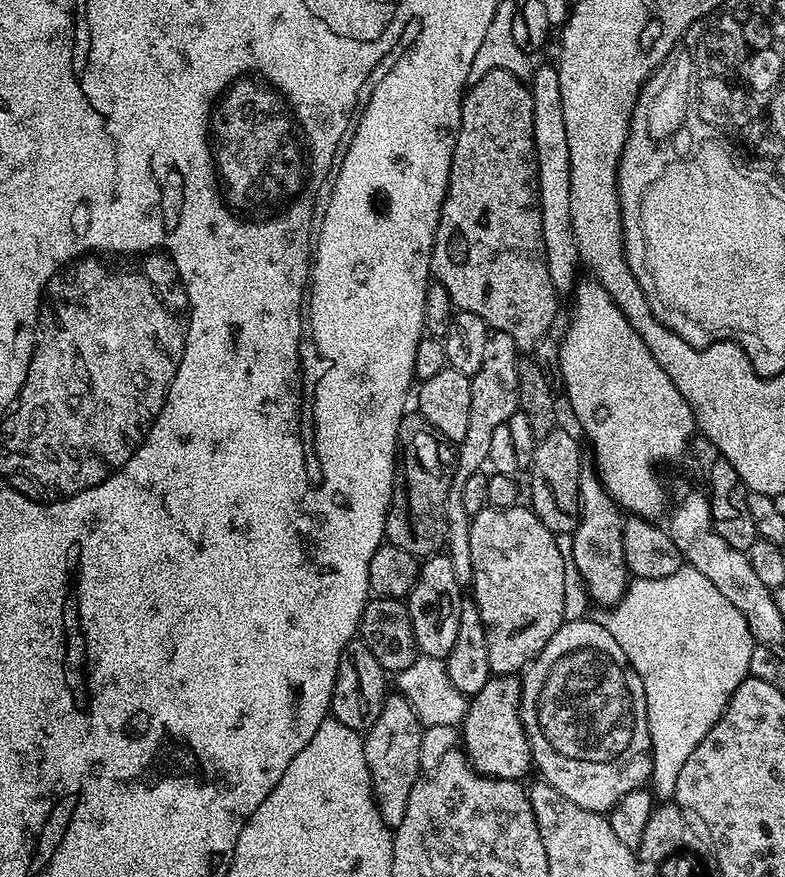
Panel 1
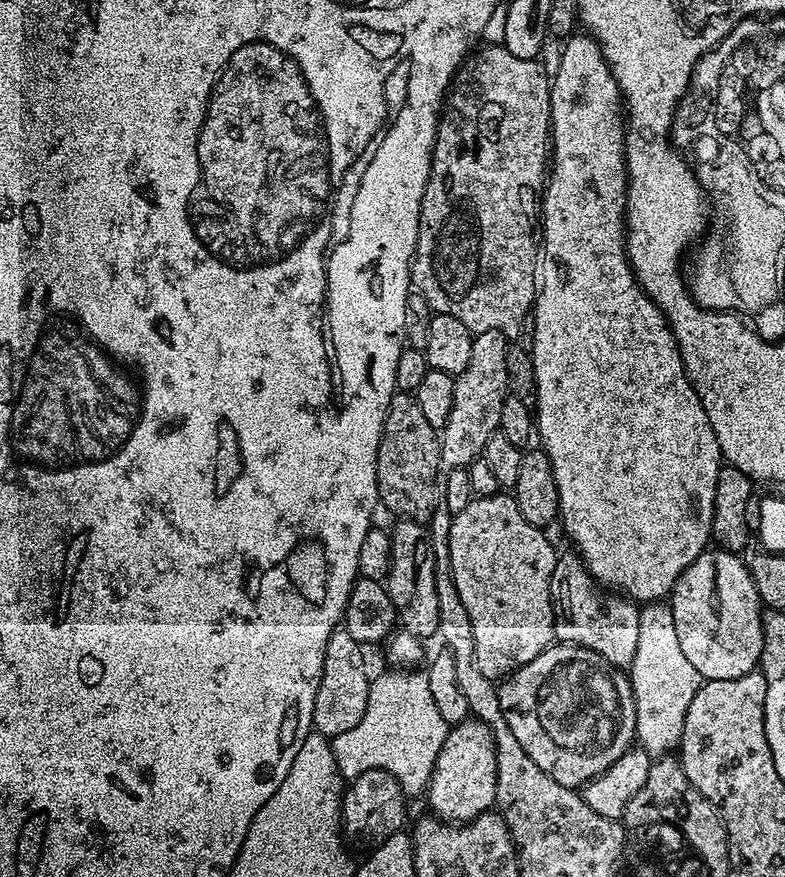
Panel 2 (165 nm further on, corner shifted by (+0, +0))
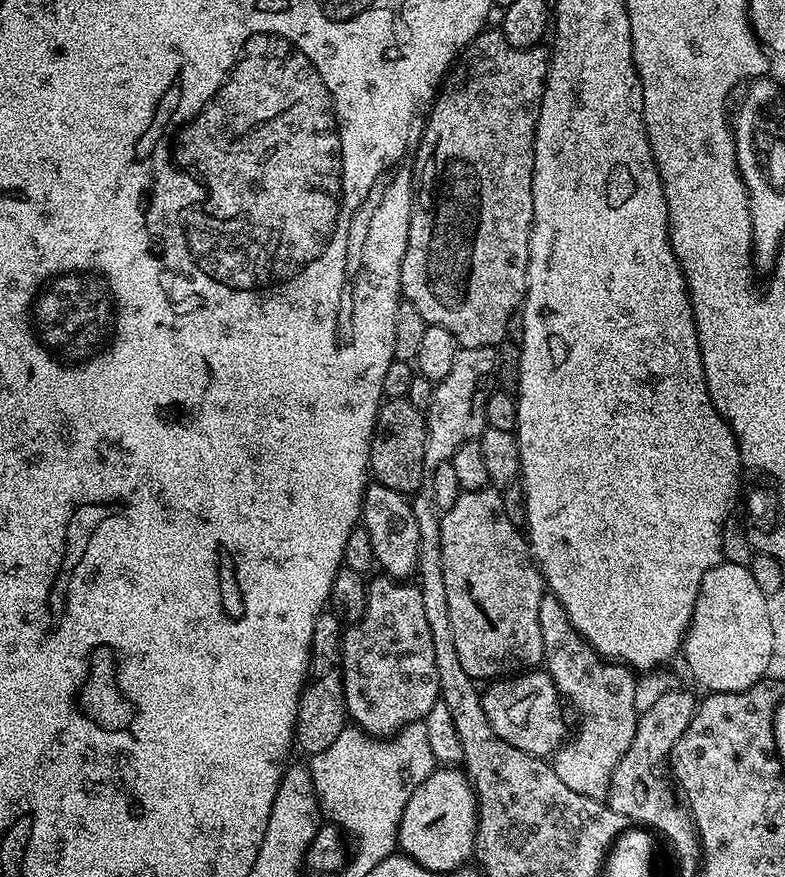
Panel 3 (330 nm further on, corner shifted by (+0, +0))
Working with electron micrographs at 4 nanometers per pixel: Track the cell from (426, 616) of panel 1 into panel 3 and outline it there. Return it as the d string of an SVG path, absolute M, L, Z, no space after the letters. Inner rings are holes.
M372 482L364 489L362 524L368 529L370 543L374 545L375 567L393 580L407 581L416 576L418 566L417 509L405 493L390 490L390 486Z

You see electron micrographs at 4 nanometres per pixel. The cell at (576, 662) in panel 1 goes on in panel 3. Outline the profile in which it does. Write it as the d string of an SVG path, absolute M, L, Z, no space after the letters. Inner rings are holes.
M529 670L513 674L489 683L487 688L482 696L484 709L490 718L490 726L494 734L498 734L498 738L510 742L510 746L526 754L541 758L551 757L552 753L564 743L570 732L569 725L568 728L564 725L565 705L547 671Z

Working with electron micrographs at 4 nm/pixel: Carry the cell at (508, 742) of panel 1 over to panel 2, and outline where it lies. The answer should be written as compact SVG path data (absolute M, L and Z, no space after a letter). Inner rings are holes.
M469 718L449 727L446 742L436 759L432 777L428 780L426 797L431 815L450 824L466 824L483 812L493 811L496 802L498 758L494 738L481 720Z

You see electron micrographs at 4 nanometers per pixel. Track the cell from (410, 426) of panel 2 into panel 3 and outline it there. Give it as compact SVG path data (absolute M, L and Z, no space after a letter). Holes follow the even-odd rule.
M408 399L389 400L381 403L376 411L376 428L372 432L372 445L368 455L371 475L375 483L390 486L405 494L415 494L425 487L424 455L428 425L421 409L415 408Z

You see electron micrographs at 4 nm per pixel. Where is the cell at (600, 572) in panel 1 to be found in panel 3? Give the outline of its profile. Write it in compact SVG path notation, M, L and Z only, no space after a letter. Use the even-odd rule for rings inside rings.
M546 594L542 598L542 606L538 606L538 626L542 626L543 667L570 708L572 703L572 708L580 719L576 728L574 724L570 738L565 739L564 743L552 753L550 757L552 769L554 774L558 774L558 778L562 778L565 786L570 786L570 790L575 790L577 794L586 794L586 798L604 800L610 790L610 778L618 762L622 762L622 754L626 754L626 750L630 750L630 742L634 742L634 730L638 719L634 702L637 677L627 664L605 660L603 656L598 655L582 638L582 634L574 630L562 602L558 602L556 596Z

